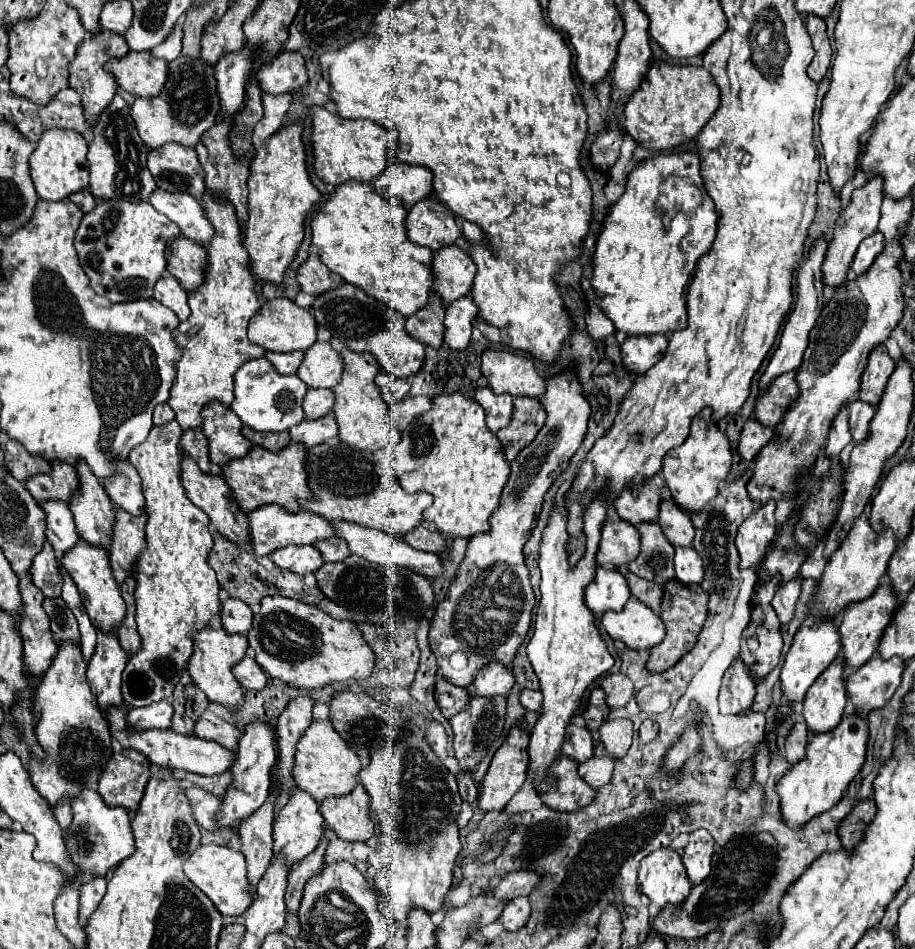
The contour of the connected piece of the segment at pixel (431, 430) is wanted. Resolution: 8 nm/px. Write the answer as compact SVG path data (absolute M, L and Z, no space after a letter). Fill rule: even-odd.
M452 393L436 395L432 401L432 409L414 419L414 423L410 423L402 431L400 443L394 447L394 471L406 493L426 491L434 497L434 505L422 513L424 521L434 523L436 531L442 535L470 539L476 533L490 529L488 519L498 509L502 489L510 477L510 465L504 459L504 449L498 443L496 435L486 431L486 415L474 399L462 393Z

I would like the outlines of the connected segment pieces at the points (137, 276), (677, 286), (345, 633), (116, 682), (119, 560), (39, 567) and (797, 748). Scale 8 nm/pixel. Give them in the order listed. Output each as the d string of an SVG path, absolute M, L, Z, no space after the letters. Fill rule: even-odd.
M104 199L98 201L94 211L86 213L80 229L76 231L74 247L80 259L80 265L84 273L90 279L90 287L114 301L114 303L124 303L124 301L136 301L136 299L150 299L152 289L156 281L162 277L166 271L166 241L172 237L178 237L180 229L162 213L158 213L150 203L140 201L140 203L128 203L128 201L116 201L116 199Z
M696 153L656 155L642 161L628 175L622 197L610 207L592 257L590 285L596 295L594 303L614 323L616 331L640 335L628 337L622 345L624 369L634 375L642 375L642 371L648 371L658 363L668 347L668 337L654 333L674 333L686 327L686 291L698 259L710 251L716 237L718 215L708 195L704 195L704 203L692 215L678 213L672 219L670 229L664 229L662 219L658 217L656 199L658 185L668 175L692 177L702 189L700 159ZM662 307L666 307L666 311L662 311Z
M282 595L264 597L260 613L252 619L248 645L256 651L256 663L286 685L318 689L334 681L368 679L374 669L374 653L352 621L340 621L316 605Z
M104 631L96 633L98 645L86 669L88 683L92 685L100 707L108 709L110 705L124 705L120 693L120 675L130 655L120 647L118 635L114 631L110 631L110 635L106 635Z
M116 507L114 539L110 545L110 565L118 583L134 575L134 559L144 549L144 525L148 515L134 517Z
M46 541L46 547L34 557L32 561L32 581L44 593L44 597L56 599L62 593L62 575L58 571L58 557L56 551Z
M798 719L792 725L792 729L790 729L790 733L788 733L786 741L784 741L786 761L790 765L798 763L798 759L802 759L802 755L806 753L806 739L808 739L808 735L806 735L806 723L804 723L804 719Z

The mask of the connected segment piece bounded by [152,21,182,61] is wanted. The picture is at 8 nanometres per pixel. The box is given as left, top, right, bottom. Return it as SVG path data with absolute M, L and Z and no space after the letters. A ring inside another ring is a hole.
M178 21L174 31L170 33L170 37L162 45L152 49L152 55L158 55L160 59L172 61L172 59L176 59L180 55L180 51L182 51L182 23Z

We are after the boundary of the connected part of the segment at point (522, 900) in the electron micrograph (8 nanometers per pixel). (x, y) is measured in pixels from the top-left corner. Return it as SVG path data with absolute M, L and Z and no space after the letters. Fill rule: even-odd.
M516 897L504 907L498 921L504 925L506 931L518 931L520 927L526 925L528 917L530 917L530 901L528 901L528 897Z

